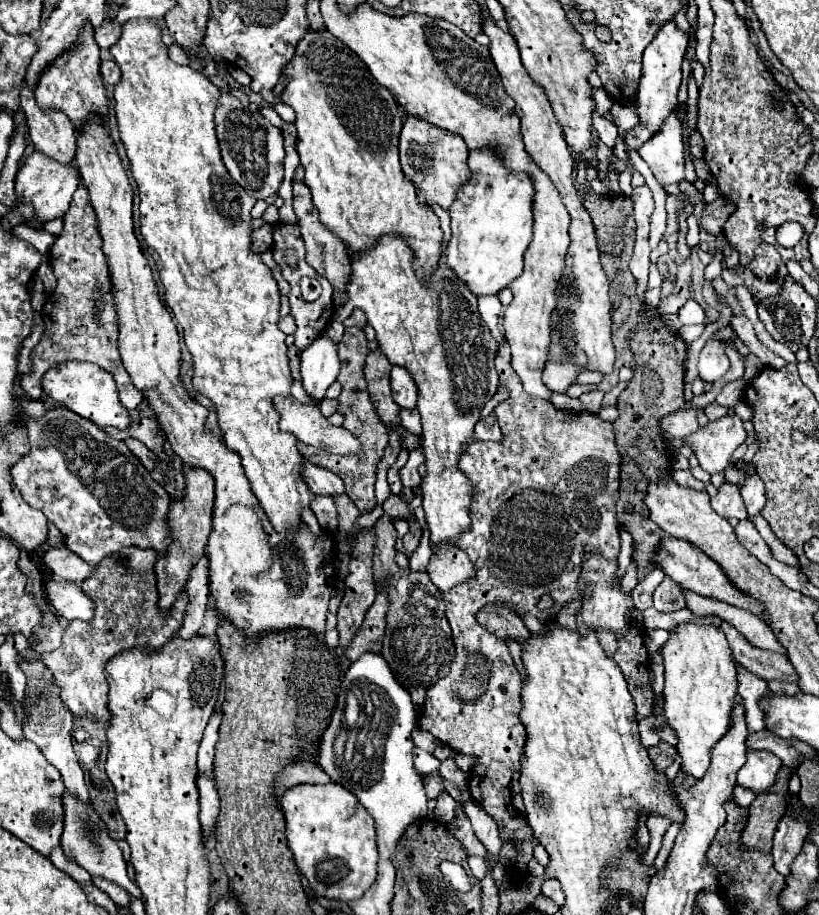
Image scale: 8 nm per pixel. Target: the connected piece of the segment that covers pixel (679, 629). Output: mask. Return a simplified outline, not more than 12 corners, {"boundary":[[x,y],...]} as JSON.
{"boundary":[[680,623],[664,717],[698,777],[728,731],[738,681],[716,625]]}

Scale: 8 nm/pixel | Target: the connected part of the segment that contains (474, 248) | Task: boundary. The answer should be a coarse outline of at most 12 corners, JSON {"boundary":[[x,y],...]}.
{"boundary":[[470,151],[446,267],[476,295],[522,275],[534,185]]}

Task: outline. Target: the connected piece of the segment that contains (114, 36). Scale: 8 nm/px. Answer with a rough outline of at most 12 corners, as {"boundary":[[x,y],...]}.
{"boundary":[[104,19],[94,29],[100,49],[110,49],[118,41],[118,21]]}

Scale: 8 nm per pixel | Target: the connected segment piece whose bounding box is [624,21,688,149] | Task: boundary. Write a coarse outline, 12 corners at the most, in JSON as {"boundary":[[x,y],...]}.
{"boundary":[[666,21],[644,49],[638,149],[678,105],[688,33]]}

